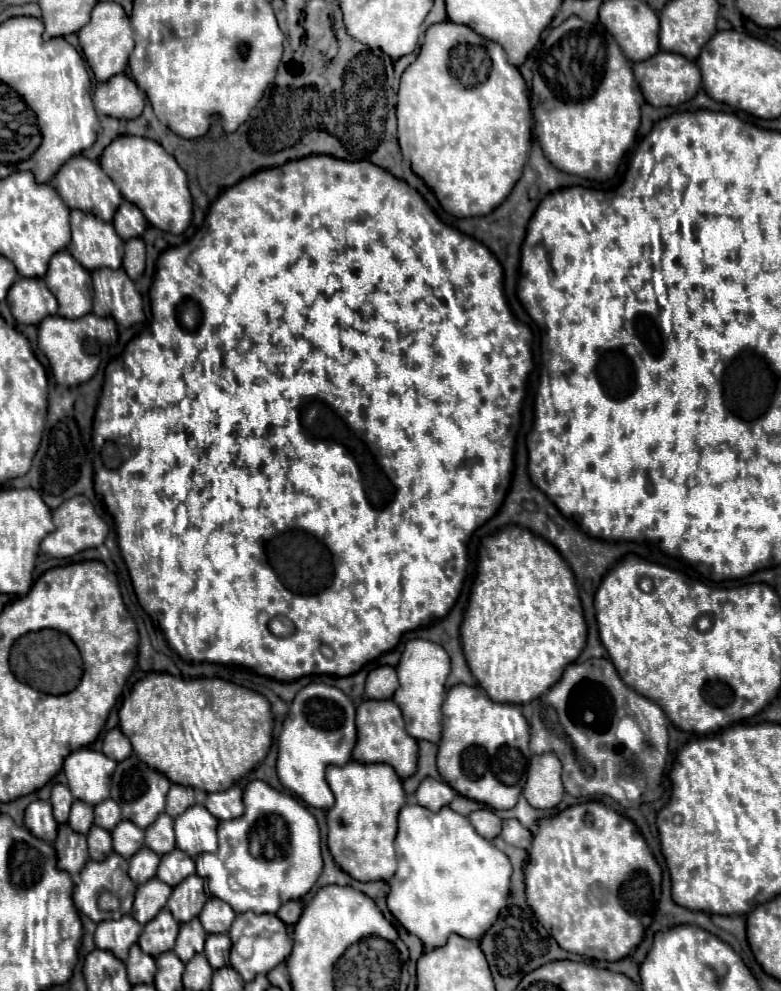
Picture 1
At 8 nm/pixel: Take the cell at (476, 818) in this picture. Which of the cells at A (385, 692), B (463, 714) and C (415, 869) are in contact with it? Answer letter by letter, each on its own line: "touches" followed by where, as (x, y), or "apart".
A: apart
B: touches (488, 807)
C: touches (476, 831)

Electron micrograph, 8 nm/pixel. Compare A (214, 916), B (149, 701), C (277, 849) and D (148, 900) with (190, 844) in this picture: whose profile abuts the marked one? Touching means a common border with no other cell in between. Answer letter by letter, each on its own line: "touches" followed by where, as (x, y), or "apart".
A: apart
B: touches (200, 790)
C: touches (217, 844)
D: apart

